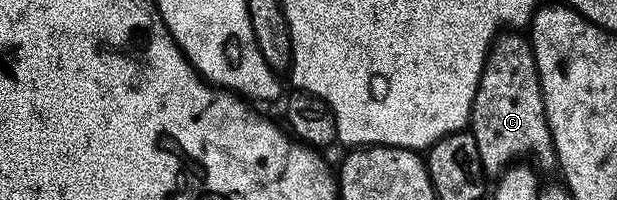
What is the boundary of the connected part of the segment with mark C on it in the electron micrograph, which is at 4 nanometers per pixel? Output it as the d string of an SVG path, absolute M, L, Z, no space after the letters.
M506 31L493 40L487 55L487 65L481 72L469 108L468 127L476 144L482 173L486 177L500 177L514 160L525 158L531 152L543 169L556 169L557 152L546 122L545 100L541 96L540 76L532 45L516 31Z

